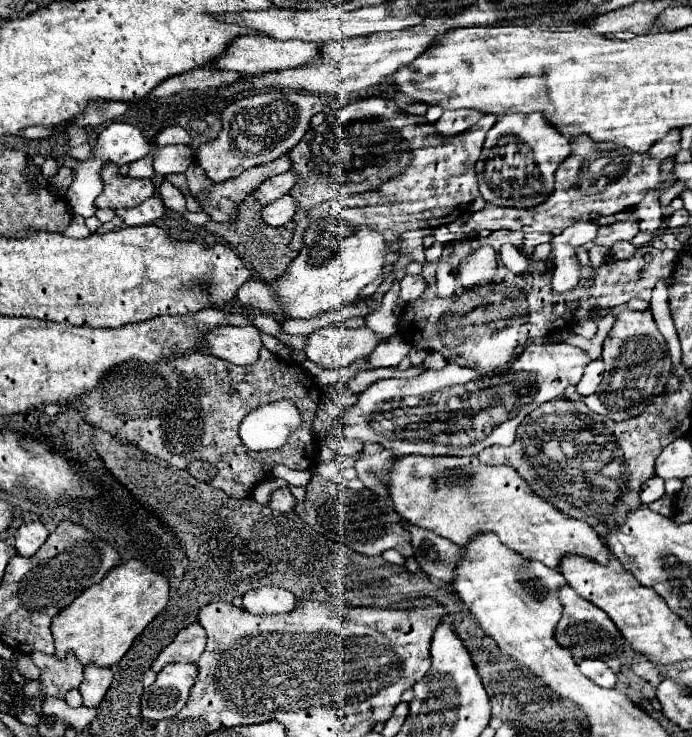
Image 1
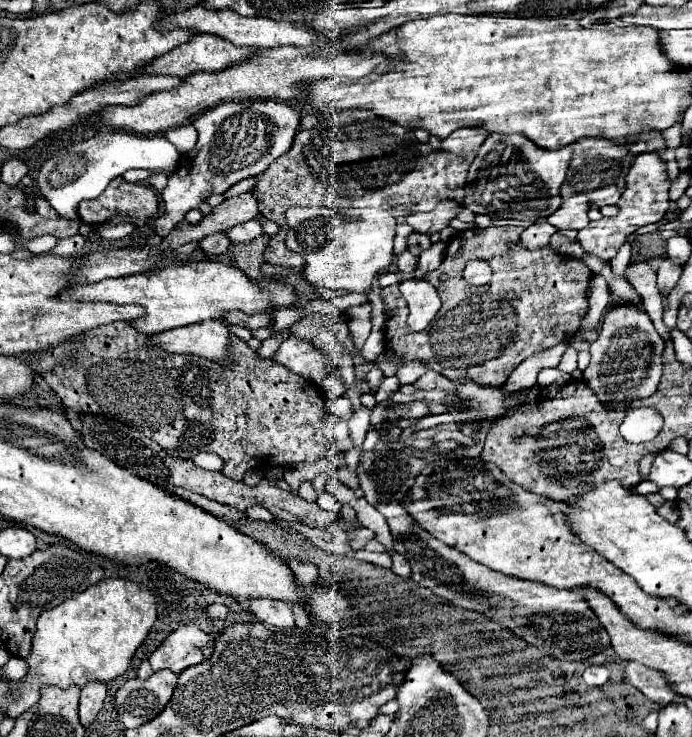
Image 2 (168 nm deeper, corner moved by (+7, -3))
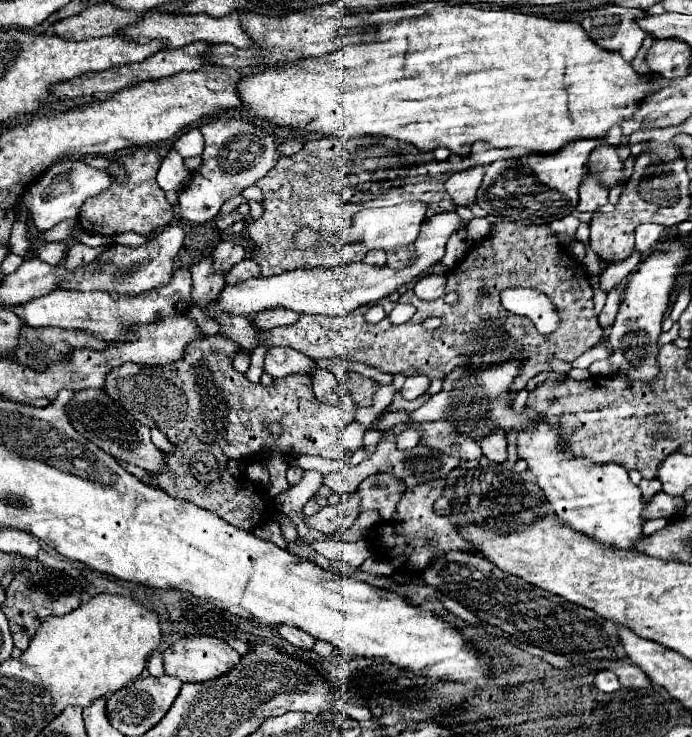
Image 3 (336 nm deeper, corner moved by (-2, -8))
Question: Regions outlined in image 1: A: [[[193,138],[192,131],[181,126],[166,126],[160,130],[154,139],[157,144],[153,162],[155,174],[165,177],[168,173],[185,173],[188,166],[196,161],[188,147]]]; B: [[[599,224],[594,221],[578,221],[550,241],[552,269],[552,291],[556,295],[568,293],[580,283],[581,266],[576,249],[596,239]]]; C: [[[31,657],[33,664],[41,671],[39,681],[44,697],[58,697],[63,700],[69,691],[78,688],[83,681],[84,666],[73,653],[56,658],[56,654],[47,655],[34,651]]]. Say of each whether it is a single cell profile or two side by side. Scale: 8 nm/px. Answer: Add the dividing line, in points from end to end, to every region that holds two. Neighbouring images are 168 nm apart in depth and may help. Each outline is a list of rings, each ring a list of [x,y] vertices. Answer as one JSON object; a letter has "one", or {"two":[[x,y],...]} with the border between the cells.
{"A":{"two":[[187,144],[174,143],[157,146]]},"B":"one","C":"one"}

